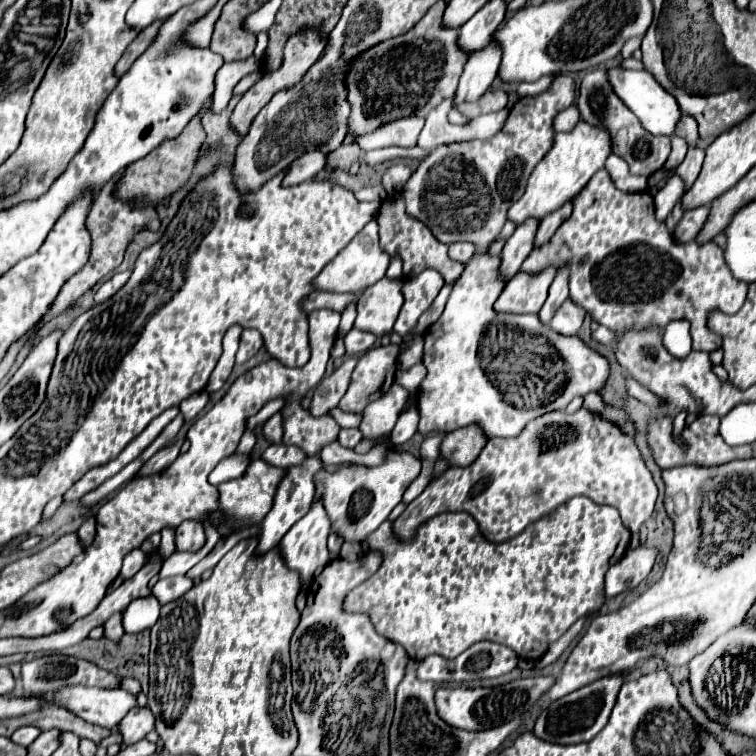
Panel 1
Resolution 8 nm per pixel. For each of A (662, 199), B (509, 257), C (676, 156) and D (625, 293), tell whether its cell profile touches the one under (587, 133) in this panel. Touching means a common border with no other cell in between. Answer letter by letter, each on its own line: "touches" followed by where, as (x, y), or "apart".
A: apart
B: touches (529, 219)
C: apart
D: touches (585, 184)

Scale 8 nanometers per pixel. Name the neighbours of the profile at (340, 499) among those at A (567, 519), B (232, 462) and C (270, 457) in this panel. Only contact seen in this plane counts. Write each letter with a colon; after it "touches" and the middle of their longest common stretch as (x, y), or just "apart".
A: touches (374, 531)
B: apart
C: apart

